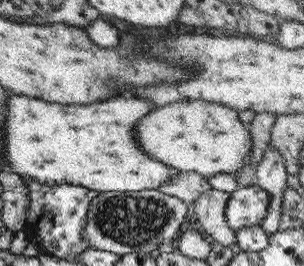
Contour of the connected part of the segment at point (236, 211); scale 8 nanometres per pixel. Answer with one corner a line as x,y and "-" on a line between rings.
252,185
241,187
228,195
224,208
225,223
234,232
244,227
261,224
271,195
263,191
263,188

